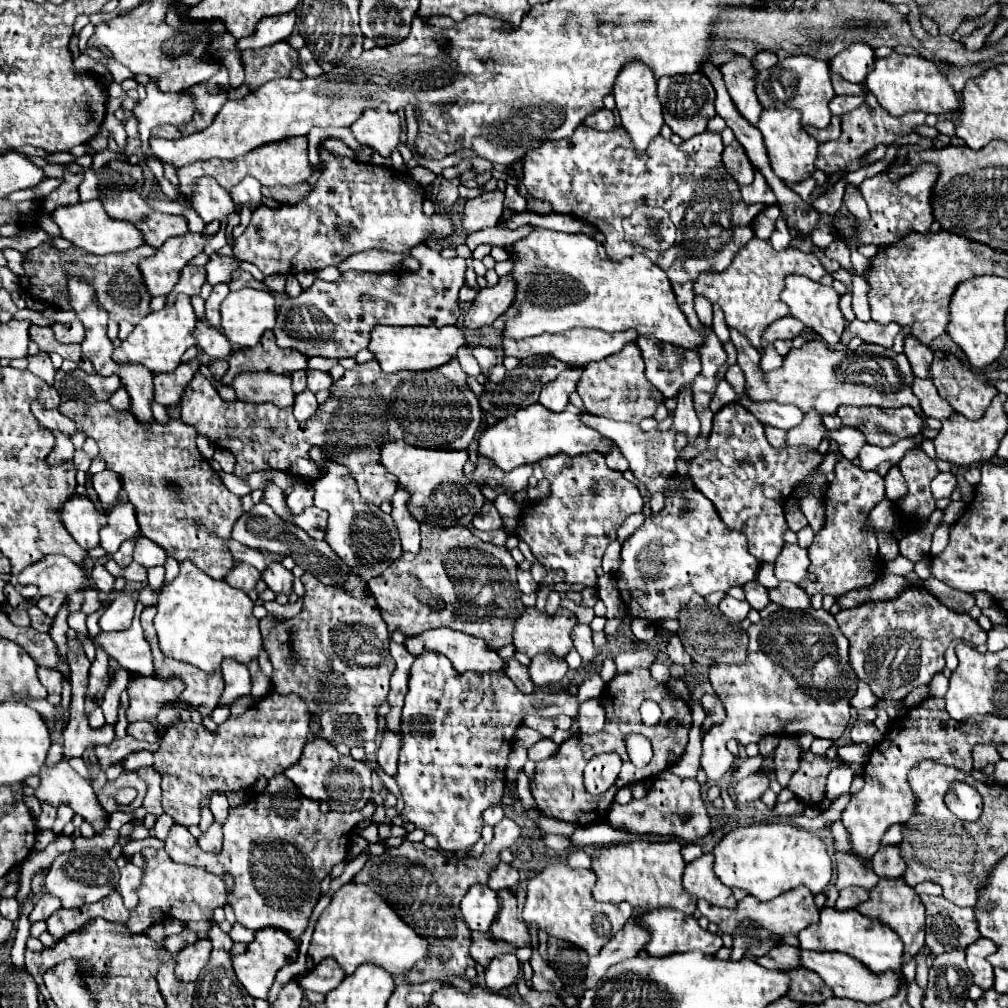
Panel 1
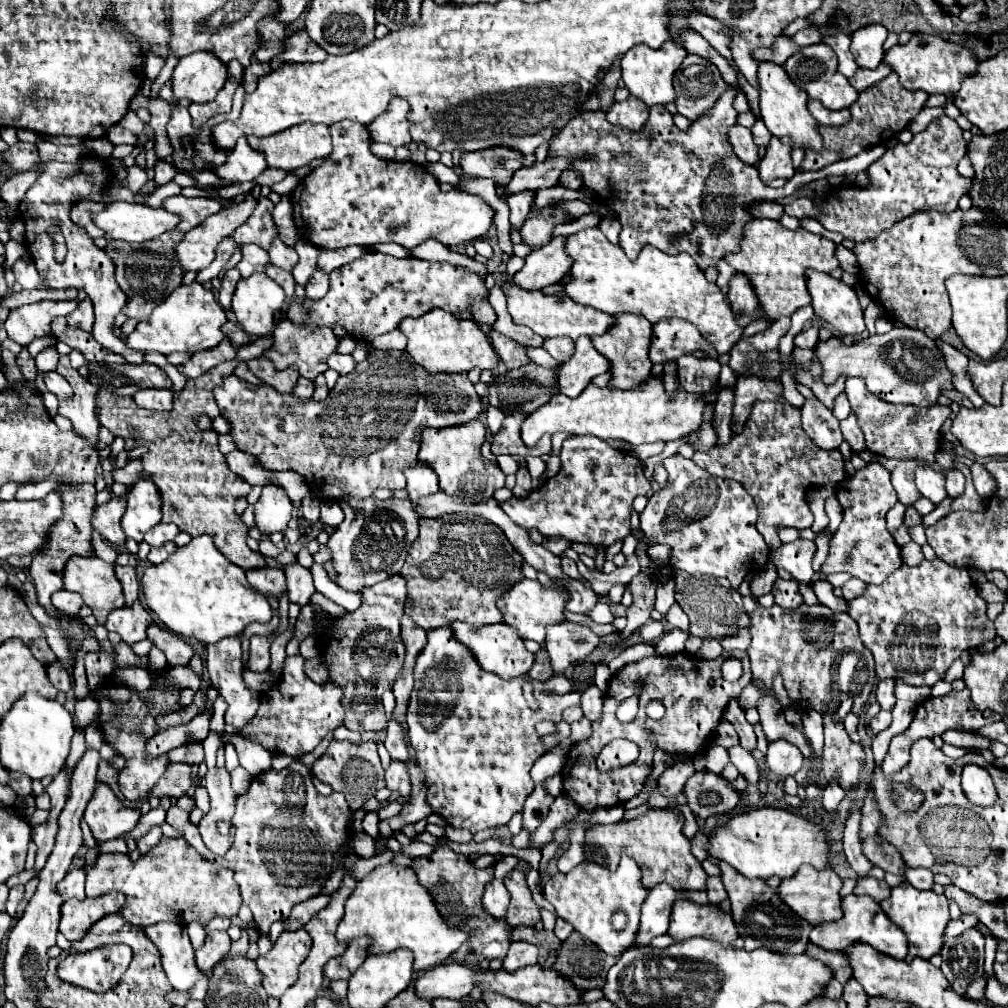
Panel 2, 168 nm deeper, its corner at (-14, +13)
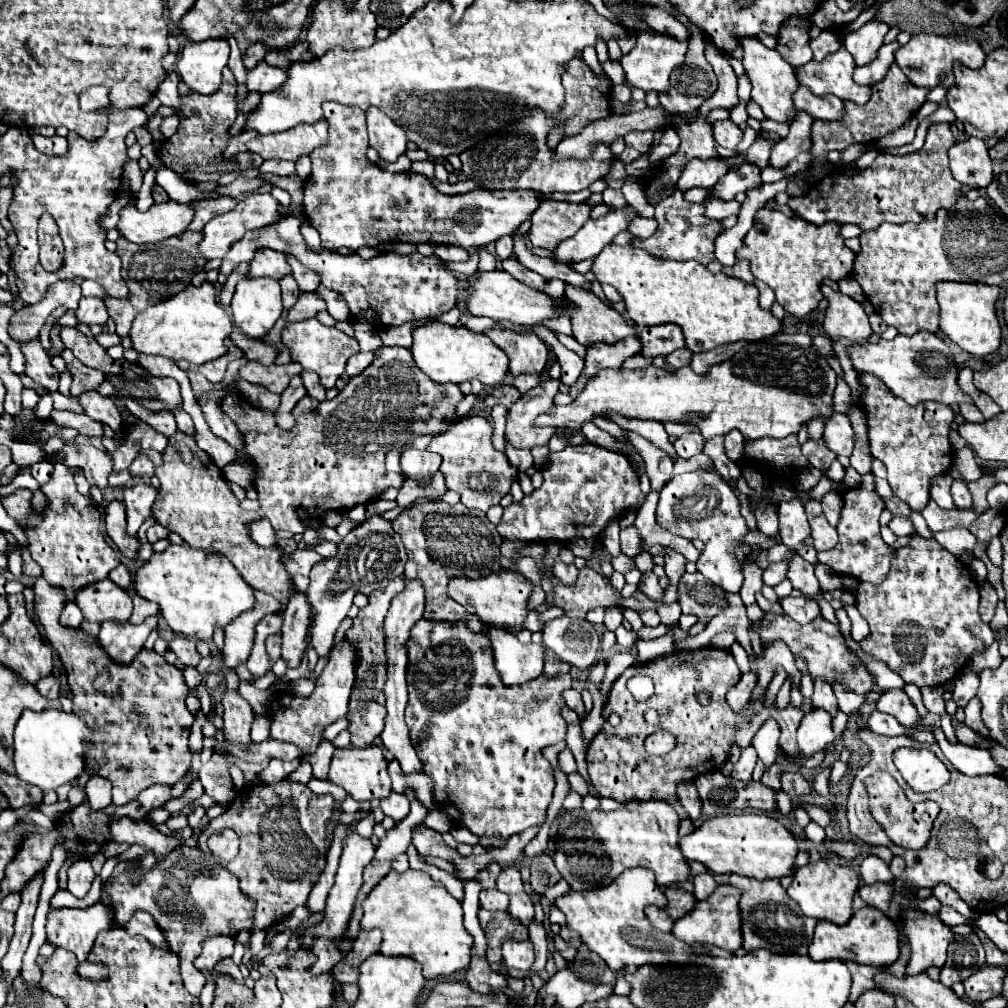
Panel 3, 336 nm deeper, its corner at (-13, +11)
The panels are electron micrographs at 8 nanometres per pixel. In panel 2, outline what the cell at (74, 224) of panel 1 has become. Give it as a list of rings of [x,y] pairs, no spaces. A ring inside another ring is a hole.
[[[117,201],[117,203],[107,203],[105,211],[93,215],[97,227],[101,227],[111,239],[121,239],[127,243],[143,243],[149,239],[159,237],[161,233],[175,229],[179,223],[179,217],[175,213],[169,213],[167,209],[159,207],[153,209],[149,205],[139,205],[139,203],[125,203],[125,201]]]

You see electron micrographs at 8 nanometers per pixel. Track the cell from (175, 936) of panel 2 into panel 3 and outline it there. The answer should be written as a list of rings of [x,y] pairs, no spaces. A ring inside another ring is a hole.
[[[136,911],[134,913],[134,917],[126,925],[126,931],[130,935],[142,935],[142,937],[146,937],[156,947],[162,947],[162,949],[168,949],[170,947],[168,941],[166,941],[164,931],[156,925],[156,921],[152,919],[152,915],[146,915],[142,911]]]

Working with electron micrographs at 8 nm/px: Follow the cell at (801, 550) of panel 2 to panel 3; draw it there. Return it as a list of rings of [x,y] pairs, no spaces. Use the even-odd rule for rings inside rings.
[[[794,555],[792,561],[788,563],[786,577],[794,585],[794,589],[800,589],[810,599],[814,599],[818,595],[818,591],[820,591],[818,579],[814,575],[814,567],[806,559],[802,559],[800,555]]]

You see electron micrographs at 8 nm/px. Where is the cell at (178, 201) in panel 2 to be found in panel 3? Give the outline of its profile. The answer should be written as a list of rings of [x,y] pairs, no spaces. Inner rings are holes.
[[[216,197],[216,199],[204,199],[204,201],[192,201],[194,207],[194,219],[188,225],[190,231],[202,231],[202,227],[220,213],[232,211],[236,207],[236,199],[232,197]]]

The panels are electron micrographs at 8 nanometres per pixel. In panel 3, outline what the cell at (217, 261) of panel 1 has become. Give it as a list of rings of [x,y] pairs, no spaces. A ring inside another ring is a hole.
[[[260,249],[254,253],[254,259],[250,261],[250,271],[248,277],[272,277],[272,279],[282,279],[284,275],[290,273],[290,265],[284,259],[284,253],[272,251],[272,249]]]

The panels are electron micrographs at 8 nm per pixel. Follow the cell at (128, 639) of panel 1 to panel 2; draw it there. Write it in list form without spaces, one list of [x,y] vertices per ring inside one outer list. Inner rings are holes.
[[[155,623],[147,629],[147,639],[151,639],[153,645],[157,645],[157,647],[165,653],[167,663],[169,663],[171,667],[189,665],[191,657],[195,655],[193,647],[191,647],[185,639],[181,639],[179,635],[171,633],[171,631],[167,631],[167,629],[161,629],[161,627],[155,625]]]

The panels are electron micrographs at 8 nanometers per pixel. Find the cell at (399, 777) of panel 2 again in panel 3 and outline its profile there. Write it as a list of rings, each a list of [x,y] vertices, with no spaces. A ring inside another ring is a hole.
[[[392,791],[386,799],[380,801],[380,809],[384,811],[384,815],[390,815],[394,821],[398,821],[398,819],[404,819],[408,815],[410,805],[408,805],[408,799],[402,793]]]

